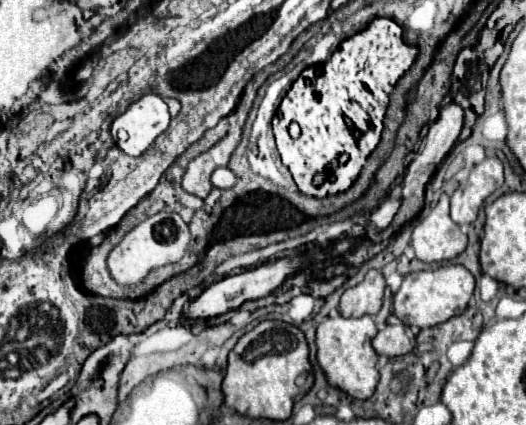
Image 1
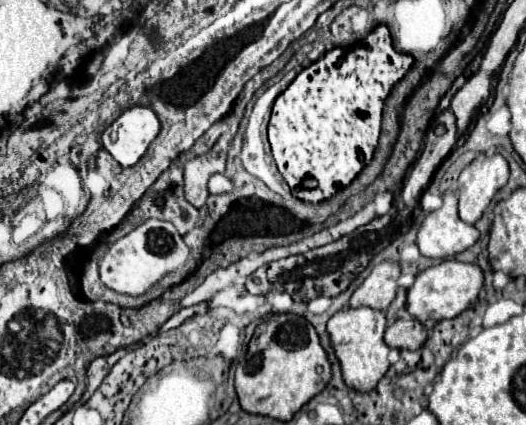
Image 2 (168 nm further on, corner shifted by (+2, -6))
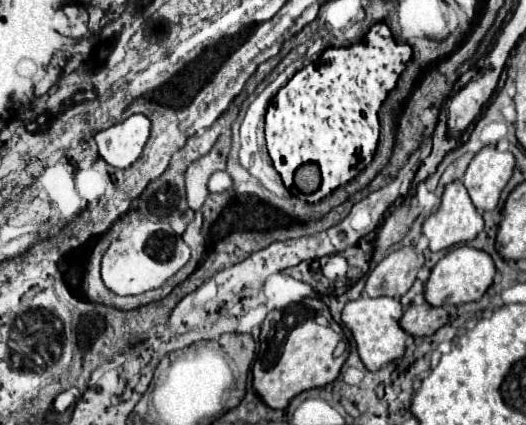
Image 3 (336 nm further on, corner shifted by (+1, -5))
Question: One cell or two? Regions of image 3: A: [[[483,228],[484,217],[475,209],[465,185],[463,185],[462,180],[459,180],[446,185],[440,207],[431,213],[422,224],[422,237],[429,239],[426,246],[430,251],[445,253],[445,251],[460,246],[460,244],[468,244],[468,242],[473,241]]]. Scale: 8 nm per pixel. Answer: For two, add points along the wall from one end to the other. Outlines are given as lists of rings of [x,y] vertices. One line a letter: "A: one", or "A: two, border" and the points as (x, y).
A: one

